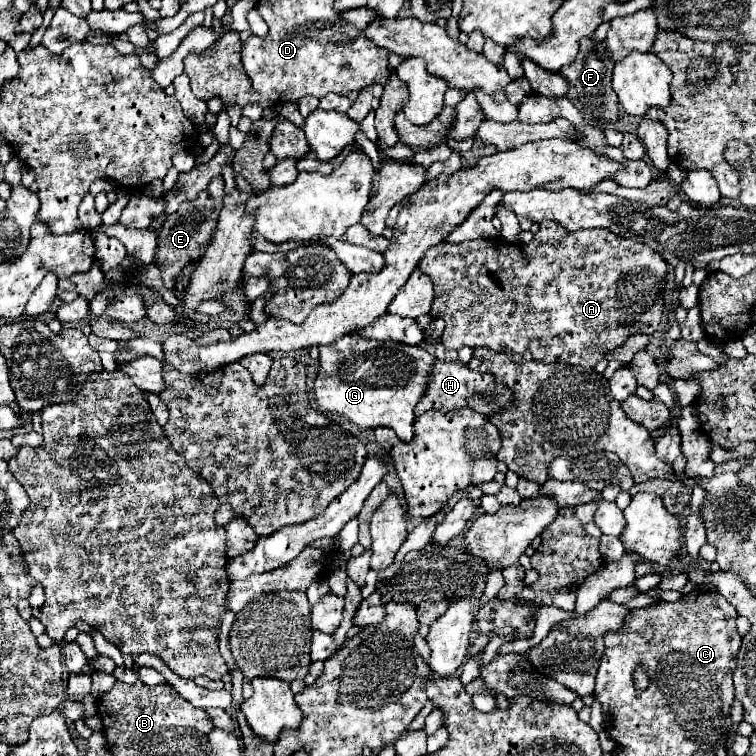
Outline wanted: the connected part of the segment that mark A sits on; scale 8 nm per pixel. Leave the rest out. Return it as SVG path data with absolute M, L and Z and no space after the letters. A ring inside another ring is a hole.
M543 220L529 244L511 246L499 242L499 238L471 240L457 246L439 242L425 252L417 268L433 280L435 300L431 316L437 318L443 314L445 318L445 348L459 350L461 346L483 346L505 352L509 360L517 364L539 360L583 368L595 368L607 352L615 350L631 334L653 334L657 330L663 312L661 292L667 272L663 256L643 242L615 236L607 228L569 232L553 220Z

